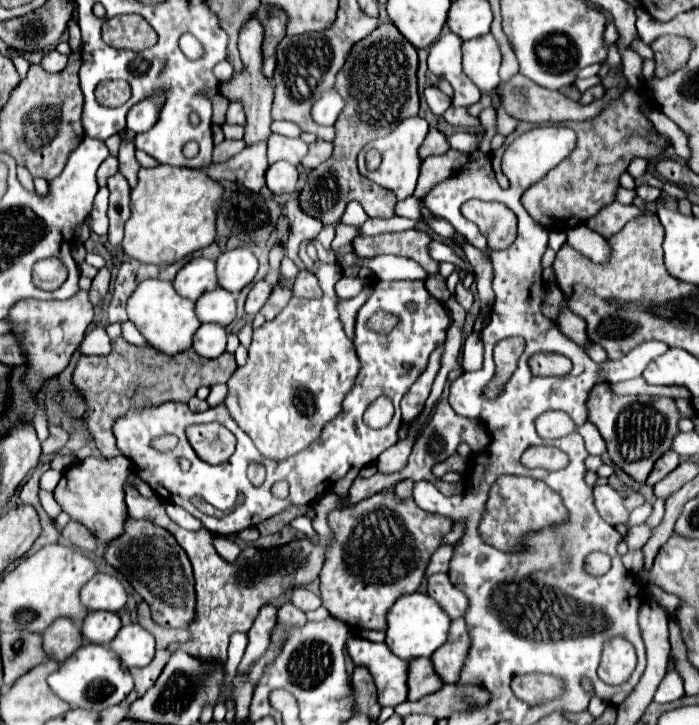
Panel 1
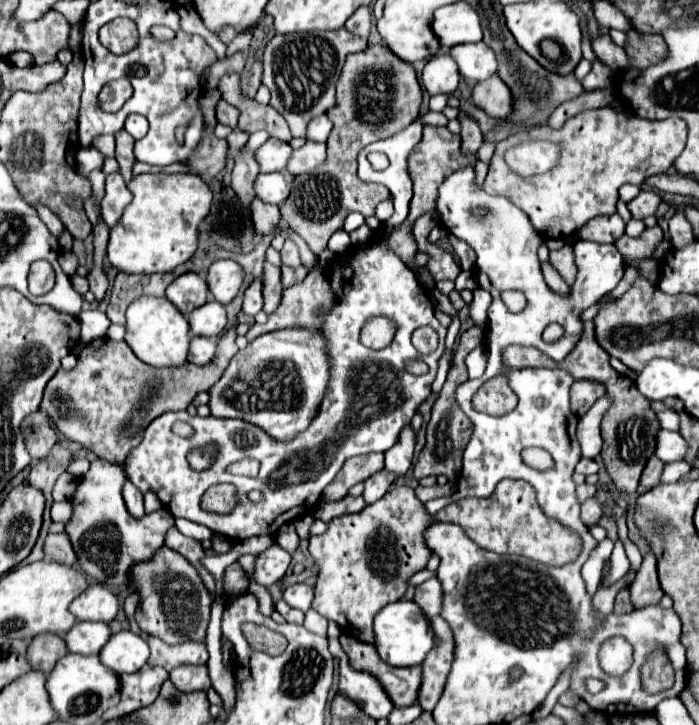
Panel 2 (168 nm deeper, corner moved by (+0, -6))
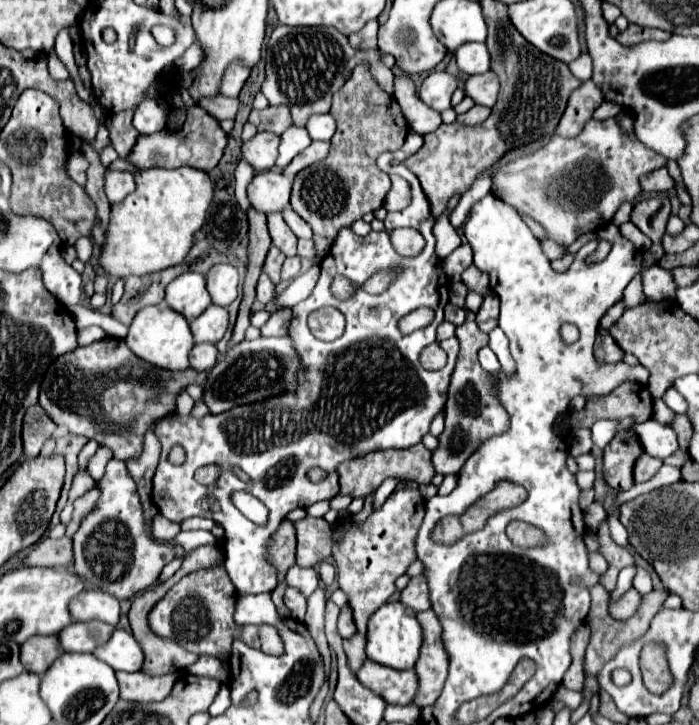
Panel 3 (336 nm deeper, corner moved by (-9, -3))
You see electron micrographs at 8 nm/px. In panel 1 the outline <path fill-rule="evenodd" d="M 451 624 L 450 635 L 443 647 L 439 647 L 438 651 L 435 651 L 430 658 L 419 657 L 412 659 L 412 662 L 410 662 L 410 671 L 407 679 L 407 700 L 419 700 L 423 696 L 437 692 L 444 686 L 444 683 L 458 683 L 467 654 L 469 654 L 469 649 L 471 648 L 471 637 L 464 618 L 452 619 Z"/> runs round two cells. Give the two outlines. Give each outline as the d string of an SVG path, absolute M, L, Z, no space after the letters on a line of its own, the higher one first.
M464 618L452 619L450 635L443 647L431 655L435 672L443 683L456 684L460 679L467 654L471 648L471 637Z
M427 657L412 659L407 679L408 697L407 700L419 700L423 696L437 692L444 686L443 679L435 672L433 661Z

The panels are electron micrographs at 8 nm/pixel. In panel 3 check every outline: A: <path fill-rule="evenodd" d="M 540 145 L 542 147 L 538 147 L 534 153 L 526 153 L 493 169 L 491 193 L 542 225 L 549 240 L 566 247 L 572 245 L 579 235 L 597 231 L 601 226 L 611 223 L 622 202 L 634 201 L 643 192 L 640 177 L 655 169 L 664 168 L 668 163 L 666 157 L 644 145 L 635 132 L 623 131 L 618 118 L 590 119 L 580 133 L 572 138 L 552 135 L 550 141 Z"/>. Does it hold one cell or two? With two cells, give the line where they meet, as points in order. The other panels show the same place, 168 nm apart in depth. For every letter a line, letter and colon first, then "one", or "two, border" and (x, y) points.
A: one

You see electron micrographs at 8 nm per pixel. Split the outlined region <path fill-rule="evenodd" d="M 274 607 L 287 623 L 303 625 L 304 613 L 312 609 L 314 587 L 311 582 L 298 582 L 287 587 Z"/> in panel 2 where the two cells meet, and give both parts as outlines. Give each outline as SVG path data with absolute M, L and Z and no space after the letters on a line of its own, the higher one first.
M298 582L287 587L282 593L282 600L285 600L292 608L307 612L312 609L314 598L314 587L311 582Z
M278 600L277 603L274 604L275 610L285 618L285 621L287 623L293 623L297 625L303 625L304 621L304 613L301 610L298 610L298 608L292 608L292 606L289 606L285 600Z

